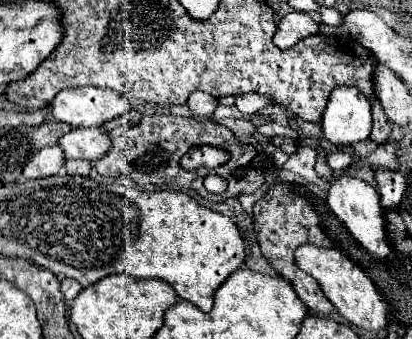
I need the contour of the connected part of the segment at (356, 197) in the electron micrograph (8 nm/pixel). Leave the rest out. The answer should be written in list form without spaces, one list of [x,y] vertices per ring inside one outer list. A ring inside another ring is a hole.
[[[318,145],[318,156],[315,165],[316,173],[330,183],[328,189],[328,205],[330,209],[336,213],[336,217],[348,227],[348,231],[356,237],[356,241],[368,251],[374,253],[378,257],[386,257],[392,249],[386,241],[386,233],[384,233],[384,219],[382,219],[382,205],[380,205],[380,195],[378,191],[358,179],[358,177],[348,177],[348,175],[340,175],[340,177],[331,177],[332,170],[326,163],[326,153],[324,149]],[[330,177],[330,179],[328,179]]]

